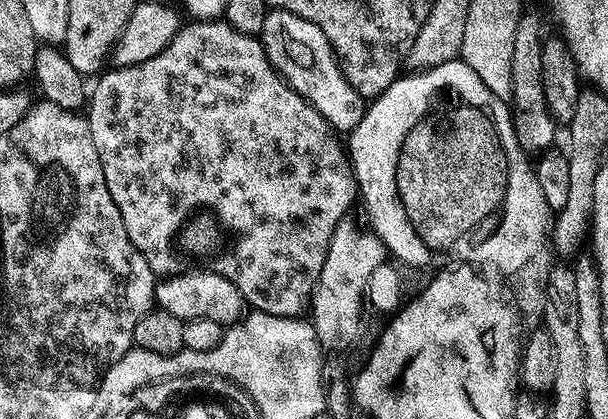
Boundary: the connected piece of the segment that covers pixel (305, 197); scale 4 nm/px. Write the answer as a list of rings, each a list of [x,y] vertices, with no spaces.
[[[202,20],[202,21],[200,21],[200,22],[189,22],[189,23],[186,23],[186,24],[185,24],[185,25],[184,25],[184,26],[182,26],[182,28],[181,28],[181,29],[179,29],[179,30],[178,30],[178,31],[177,31],[177,33],[176,33],[176,34],[175,34],[175,38],[174,38],[174,39],[173,39],[173,40],[172,40],[172,41],[171,41],[171,43],[169,43],[169,45],[167,45],[167,47],[166,47],[166,48],[165,48],[165,49],[164,49],[164,50],[163,50],[163,51],[161,51],[161,52],[160,52],[160,53],[159,53],[159,54],[155,54],[155,58],[151,58],[151,59],[150,59],[150,60],[148,60],[148,61],[147,61],[147,62],[143,62],[143,63],[142,63],[142,64],[136,64],[136,65],[135,65],[135,66],[127,66],[127,67],[126,67],[126,68],[115,68],[115,67],[110,67],[110,68],[109,68],[109,69],[108,69],[108,70],[105,70],[105,71],[102,71],[102,72],[101,72],[101,73],[100,73],[100,75],[98,75],[98,76],[97,76],[97,77],[96,77],[96,80],[95,80],[95,83],[97,83],[97,85],[95,85],[95,86],[94,86],[94,88],[93,88],[93,86],[92,86],[92,88],[91,88],[91,95],[90,95],[90,96],[89,96],[89,97],[88,97],[88,100],[87,100],[87,119],[88,119],[88,122],[89,122],[89,129],[90,129],[90,130],[91,130],[91,142],[95,142],[95,150],[96,150],[96,151],[97,151],[97,153],[98,153],[98,154],[99,154],[99,162],[100,162],[100,163],[101,163],[101,165],[102,165],[102,166],[103,166],[103,178],[104,178],[104,179],[105,179],[105,181],[106,181],[106,182],[107,182],[107,190],[111,190],[111,198],[112,198],[112,199],[113,199],[113,201],[114,201],[114,202],[115,202],[115,206],[119,206],[119,214],[120,214],[120,215],[121,215],[121,217],[122,217],[122,218],[123,218],[123,226],[124,226],[124,227],[125,227],[125,229],[126,229],[126,230],[127,230],[127,238],[131,238],[131,242],[132,242],[132,243],[133,243],[133,245],[135,245],[135,246],[136,246],[136,248],[138,248],[138,250],[140,250],[140,251],[141,251],[141,253],[142,253],[142,254],[143,254],[143,258],[144,258],[144,259],[145,259],[145,261],[146,261],[146,262],[147,262],[147,266],[151,266],[151,270],[152,270],[152,271],[153,271],[153,275],[154,275],[154,277],[157,277],[157,278],[164,278],[164,277],[167,277],[167,276],[178,276],[178,275],[179,275],[179,274],[180,274],[180,273],[181,273],[181,272],[191,272],[191,271],[194,271],[194,269],[196,269],[196,268],[198,268],[198,269],[201,269],[201,270],[204,270],[204,271],[206,271],[206,272],[214,272],[214,273],[215,273],[215,274],[219,274],[219,275],[220,275],[220,276],[222,276],[222,277],[223,277],[223,278],[227,278],[227,279],[228,279],[228,280],[230,280],[230,281],[231,281],[231,283],[232,283],[232,284],[233,284],[233,285],[235,285],[235,286],[236,286],[236,288],[237,288],[237,289],[238,289],[238,290],[239,290],[239,294],[240,294],[240,295],[241,295],[241,296],[242,296],[242,297],[244,297],[244,299],[245,299],[245,302],[246,302],[246,305],[248,305],[248,307],[249,307],[249,308],[250,308],[250,309],[253,309],[253,310],[256,310],[256,311],[258,311],[258,312],[266,312],[266,313],[267,313],[267,314],[271,314],[271,315],[272,315],[272,316],[292,316],[292,317],[294,317],[294,318],[297,318],[297,317],[300,317],[300,316],[301,316],[301,315],[302,315],[302,313],[304,313],[304,312],[305,312],[305,311],[306,311],[306,309],[308,309],[308,308],[309,308],[309,307],[310,307],[310,300],[312,300],[312,298],[313,298],[313,292],[314,292],[314,291],[315,291],[315,290],[316,290],[316,288],[317,288],[317,283],[319,283],[319,281],[320,281],[320,272],[321,272],[321,271],[322,271],[322,270],[323,270],[323,264],[324,264],[324,260],[325,260],[325,259],[326,259],[326,258],[327,258],[327,254],[328,254],[328,248],[329,248],[329,243],[331,243],[331,241],[332,241],[332,238],[333,238],[333,235],[334,235],[334,234],[335,234],[335,232],[336,232],[336,227],[337,227],[337,226],[339,226],[339,224],[340,224],[340,220],[341,220],[341,219],[343,219],[343,218],[345,218],[345,217],[348,217],[348,216],[349,216],[349,215],[350,215],[350,212],[351,212],[351,211],[349,211],[349,207],[351,207],[351,206],[352,206],[352,204],[353,204],[353,199],[354,199],[354,200],[355,200],[355,201],[356,201],[356,200],[357,200],[357,199],[358,199],[358,196],[359,196],[359,189],[358,189],[358,187],[357,187],[357,178],[356,178],[356,176],[355,176],[355,175],[354,175],[354,171],[353,171],[353,165],[352,165],[352,163],[351,163],[351,160],[350,160],[350,158],[349,158],[349,156],[348,156],[348,155],[347,155],[347,148],[346,148],[346,145],[345,145],[345,144],[344,144],[344,143],[342,143],[342,141],[341,141],[341,144],[340,144],[340,142],[339,142],[339,141],[337,141],[337,140],[340,140],[340,139],[339,139],[339,136],[338,136],[338,133],[336,133],[336,132],[334,132],[334,131],[333,131],[333,129],[332,129],[332,128],[330,128],[330,126],[329,126],[329,124],[328,124],[328,123],[327,123],[327,122],[326,122],[326,121],[325,121],[325,119],[323,119],[323,118],[322,118],[322,117],[321,117],[321,116],[320,116],[320,114],[319,114],[319,113],[317,113],[317,112],[316,112],[316,110],[315,110],[315,109],[313,109],[313,107],[312,107],[312,106],[311,106],[311,105],[310,105],[310,104],[308,104],[308,102],[307,102],[307,101],[306,101],[306,100],[305,100],[305,99],[303,99],[303,97],[302,97],[302,96],[301,96],[301,95],[300,95],[300,94],[298,94],[298,92],[297,92],[297,91],[295,91],[295,90],[294,90],[294,88],[292,88],[292,86],[291,86],[291,85],[290,85],[290,84],[289,84],[289,83],[288,83],[288,82],[287,82],[287,81],[285,81],[285,80],[284,80],[284,79],[283,79],[283,78],[282,78],[282,77],[281,77],[281,76],[280,76],[280,75],[279,75],[279,74],[278,74],[278,72],[276,72],[276,70],[275,70],[275,69],[273,69],[273,64],[272,64],[272,63],[271,63],[271,62],[270,62],[270,61],[269,61],[269,59],[268,59],[268,58],[267,58],[267,54],[266,54],[266,53],[265,53],[265,47],[263,47],[263,45],[261,45],[261,41],[260,41],[260,39],[258,39],[258,37],[256,37],[256,36],[248,36],[248,35],[247,35],[247,34],[243,34],[243,33],[242,33],[242,32],[240,32],[240,31],[239,31],[239,30],[235,30],[235,29],[234,29],[234,28],[233,28],[233,27],[231,27],[231,25],[229,25],[229,23],[227,23],[227,22],[218,22],[218,21],[216,21],[216,20]]]

